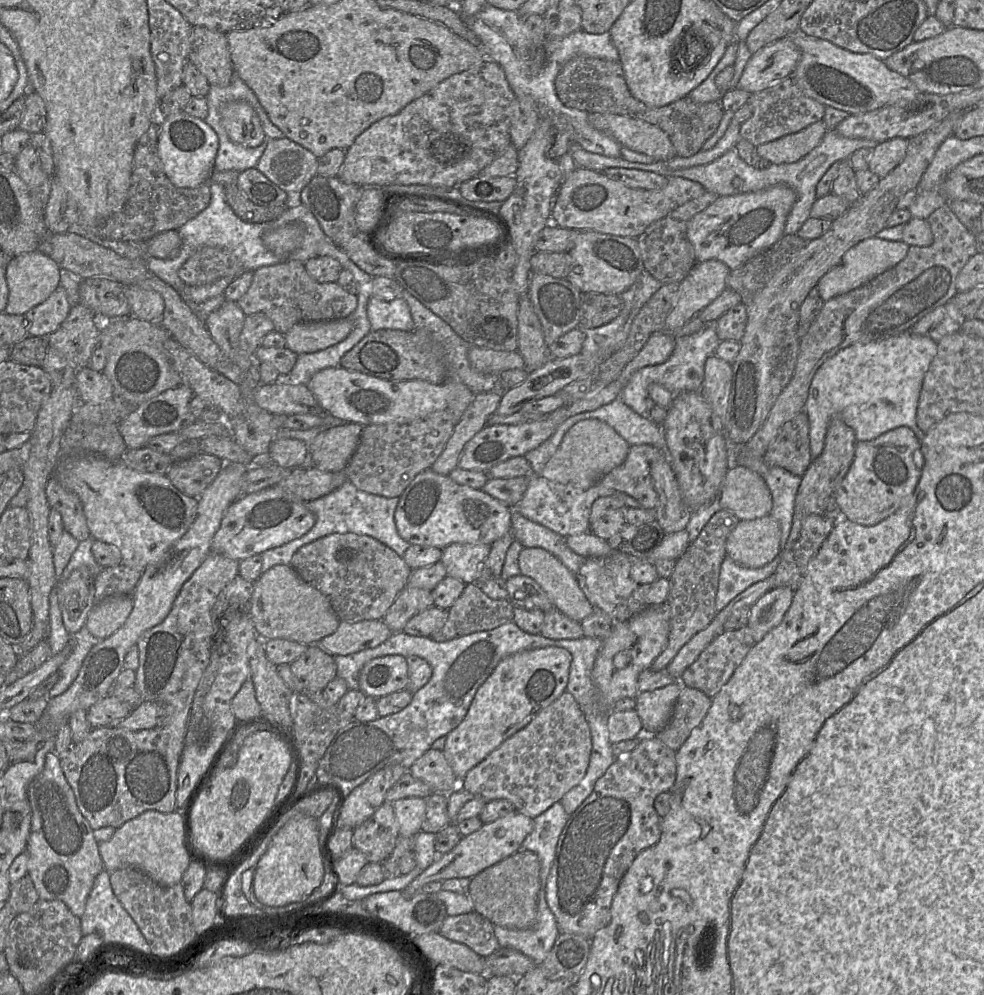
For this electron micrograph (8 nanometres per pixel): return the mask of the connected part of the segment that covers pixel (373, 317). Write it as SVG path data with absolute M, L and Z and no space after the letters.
M371 297L367 306L367 317L374 331L381 329L414 331L416 329L409 306L402 297L392 301Z

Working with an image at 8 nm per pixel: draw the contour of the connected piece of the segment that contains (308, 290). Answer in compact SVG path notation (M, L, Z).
M287 259L255 270L248 291L236 303L245 316L255 313L266 315L272 321L274 331L285 335L297 323L349 317L357 307L358 298L337 282L317 282L307 273L305 263Z

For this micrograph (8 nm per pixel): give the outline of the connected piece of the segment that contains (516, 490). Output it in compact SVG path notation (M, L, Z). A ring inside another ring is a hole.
M529 476L515 478L490 477L482 490L493 498L504 503L511 509L516 509L529 485Z

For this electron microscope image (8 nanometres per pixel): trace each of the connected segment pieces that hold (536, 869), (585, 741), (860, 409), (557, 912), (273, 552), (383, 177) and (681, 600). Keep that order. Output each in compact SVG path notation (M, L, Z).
M520 849L472 877L469 896L473 901L474 910L494 925L523 930L533 927L536 922L539 890L540 862L538 856L532 851Z
M566 690L558 699L541 710L523 729L506 739L483 761L459 781L458 788L480 797L485 802L508 800L516 811L534 819L579 784L585 776L592 752L589 724L574 697Z
M906 331L900 335L868 343L856 343L826 359L815 372L804 406L809 420L809 444L812 459L824 449L825 436L832 417L840 417L855 433L860 442L873 440L898 427L910 428L918 440L925 433L918 427L916 414L924 376L937 353L937 343L927 336Z
M642 734L641 740L637 747L631 752L625 754L623 757L618 757L613 762L605 774L596 781L593 791L588 798L586 798L575 810L575 812L569 816L569 820L558 840L554 861L546 884L547 903L556 918L559 933L579 934L592 938L599 930L609 924L611 920L610 908L612 900L624 874L631 866L637 855L644 849L655 845L661 837L661 817L657 814L654 808L654 801L659 794L663 792L670 792L676 780L676 772L676 752L667 747L657 738L657 736Z
M346 480L331 493L305 503L306 507L315 515L314 526L302 537L260 554L262 556L261 574L275 565L290 565L293 555L301 547L333 533L354 533L371 536L403 558L411 544L399 535L396 528L395 511L399 500L399 497L386 498L364 492Z
M487 58L480 65L454 74L415 99L395 115L374 122L346 150L338 176L360 187L432 185L458 187L480 174L511 144L509 108L515 98L503 68Z
M720 509L703 527L695 541L676 560L669 578L670 591L667 598L669 611L669 635L666 648L653 661L651 669L665 669L679 650L698 632L704 630L715 618L715 598L719 584L721 565L726 558L726 541L740 520L730 511Z

